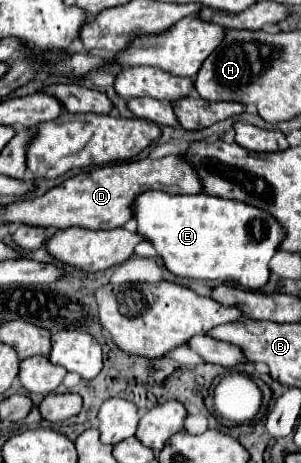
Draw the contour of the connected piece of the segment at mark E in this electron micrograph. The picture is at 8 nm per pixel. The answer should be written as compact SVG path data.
M149 190L137 196L133 212L137 220L137 232L155 246L169 272L181 278L235 282L247 290L261 290L269 282L269 260L285 238L285 228L277 220L273 220L269 212L243 202L209 196L203 192L189 196L173 196L161 190Z

